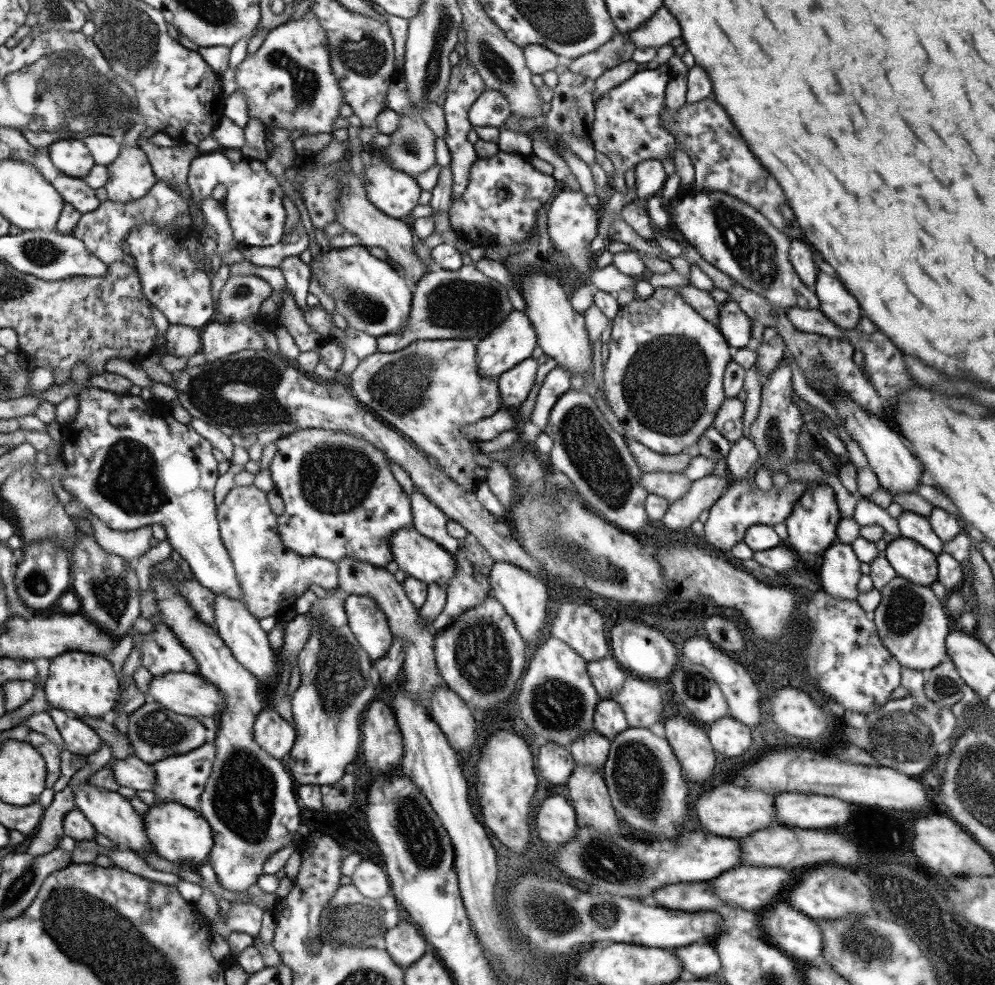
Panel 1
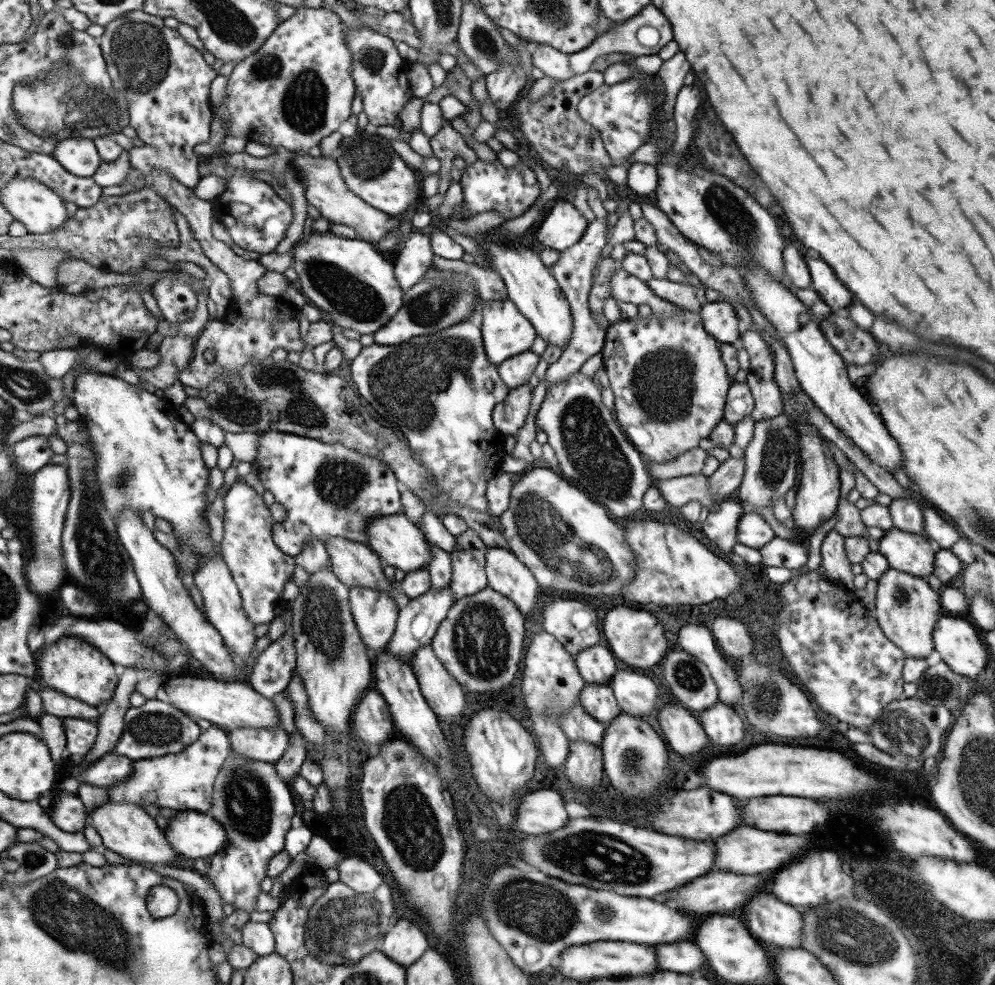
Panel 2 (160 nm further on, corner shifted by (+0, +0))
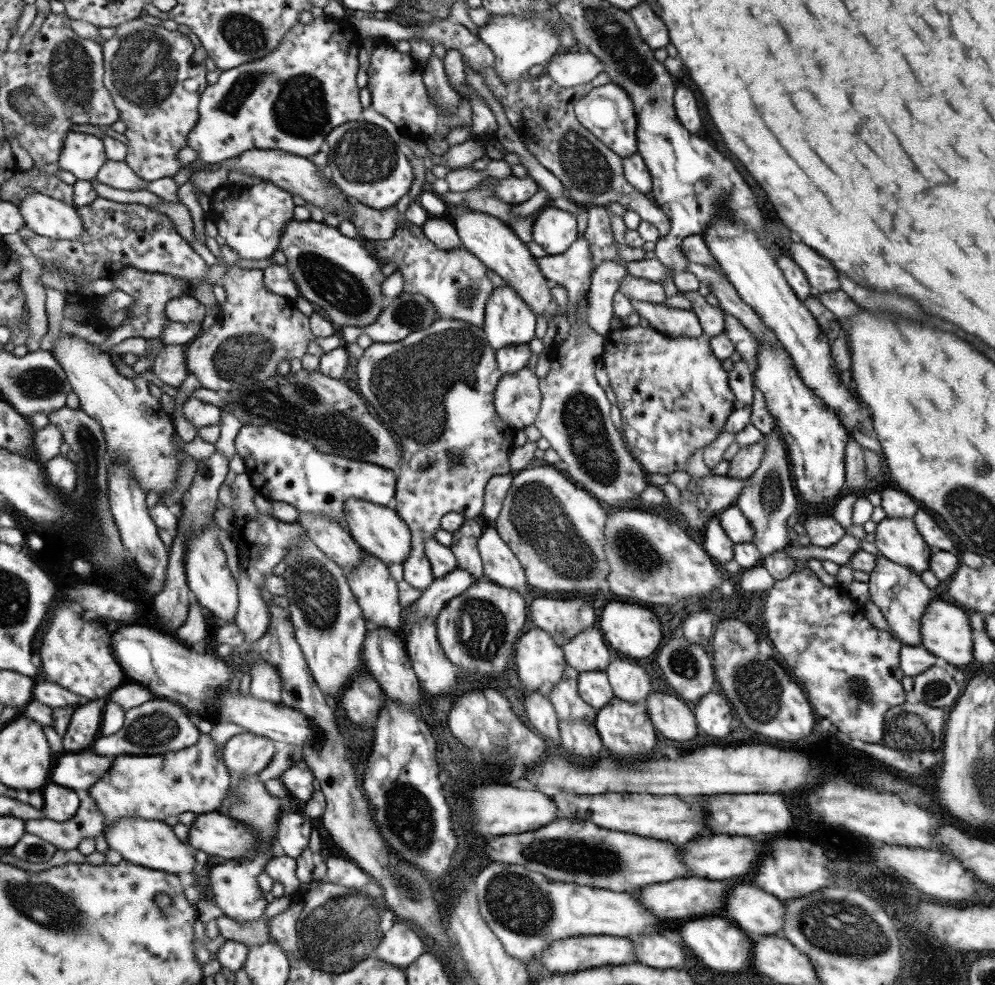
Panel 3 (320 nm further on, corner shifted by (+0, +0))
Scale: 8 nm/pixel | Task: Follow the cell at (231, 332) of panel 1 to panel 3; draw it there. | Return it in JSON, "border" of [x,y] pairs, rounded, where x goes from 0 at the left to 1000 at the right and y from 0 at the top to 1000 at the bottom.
{"border":[[[223,268],[226,278],[220,288],[226,294],[226,306],[219,310],[213,331],[186,350],[188,376],[201,386],[204,394],[219,399],[249,394],[255,388],[274,382],[282,366],[303,364],[313,346],[323,353],[325,359],[344,351],[344,346],[335,339],[327,343],[316,342],[310,323],[298,315],[295,304],[268,296],[262,274],[245,274],[237,269]]]}

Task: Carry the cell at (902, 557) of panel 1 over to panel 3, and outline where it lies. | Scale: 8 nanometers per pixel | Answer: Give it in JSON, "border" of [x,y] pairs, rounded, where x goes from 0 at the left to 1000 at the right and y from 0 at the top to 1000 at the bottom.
{"border":[[[887,525],[879,535],[878,554],[891,569],[913,577],[917,582],[924,583],[933,577],[936,555],[928,550],[915,526]]]}

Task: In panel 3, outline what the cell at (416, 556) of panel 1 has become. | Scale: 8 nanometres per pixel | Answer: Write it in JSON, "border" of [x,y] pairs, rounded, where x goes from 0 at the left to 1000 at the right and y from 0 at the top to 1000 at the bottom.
{"border":[[[347,507],[344,519],[347,535],[367,561],[378,564],[388,574],[404,572],[409,566],[412,559],[412,540],[405,528],[398,523],[394,513],[381,514],[365,507]]]}

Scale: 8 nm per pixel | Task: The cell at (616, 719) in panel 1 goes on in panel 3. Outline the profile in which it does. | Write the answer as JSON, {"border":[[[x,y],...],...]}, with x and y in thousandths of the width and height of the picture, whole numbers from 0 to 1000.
{"border":[[[608,681],[581,683],[580,706],[600,722],[608,715],[614,715],[617,708]]]}

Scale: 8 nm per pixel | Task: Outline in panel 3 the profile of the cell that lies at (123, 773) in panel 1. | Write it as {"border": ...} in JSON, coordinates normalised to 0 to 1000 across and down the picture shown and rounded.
{"border":[[[89,763],[59,764],[59,770],[49,784],[49,794],[71,800],[87,802],[101,788],[110,782],[114,770],[102,769]]]}

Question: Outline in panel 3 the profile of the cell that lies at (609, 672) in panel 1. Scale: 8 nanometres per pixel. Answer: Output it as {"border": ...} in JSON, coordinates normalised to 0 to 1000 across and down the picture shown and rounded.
{"border":[[[599,636],[582,641],[563,657],[569,674],[581,683],[607,681],[617,664]]]}

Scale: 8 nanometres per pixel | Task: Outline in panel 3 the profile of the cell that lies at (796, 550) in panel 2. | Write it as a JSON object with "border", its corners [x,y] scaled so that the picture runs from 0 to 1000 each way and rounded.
{"border":[[[848,542],[839,552],[831,556],[820,555],[814,552],[811,555],[803,554],[801,556],[789,554],[786,556],[786,559],[793,560],[797,566],[803,569],[811,569],[812,566],[820,566],[824,570],[835,569],[835,571],[845,575],[852,571],[853,565],[864,557],[864,549],[865,547]]]}

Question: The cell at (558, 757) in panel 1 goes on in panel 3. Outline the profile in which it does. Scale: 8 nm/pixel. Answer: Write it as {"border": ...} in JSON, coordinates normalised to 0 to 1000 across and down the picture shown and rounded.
{"border":[[[540,702],[526,705],[526,718],[534,737],[540,741],[540,745],[548,747],[554,753],[563,753],[561,746],[562,733],[559,729],[557,719]]]}

